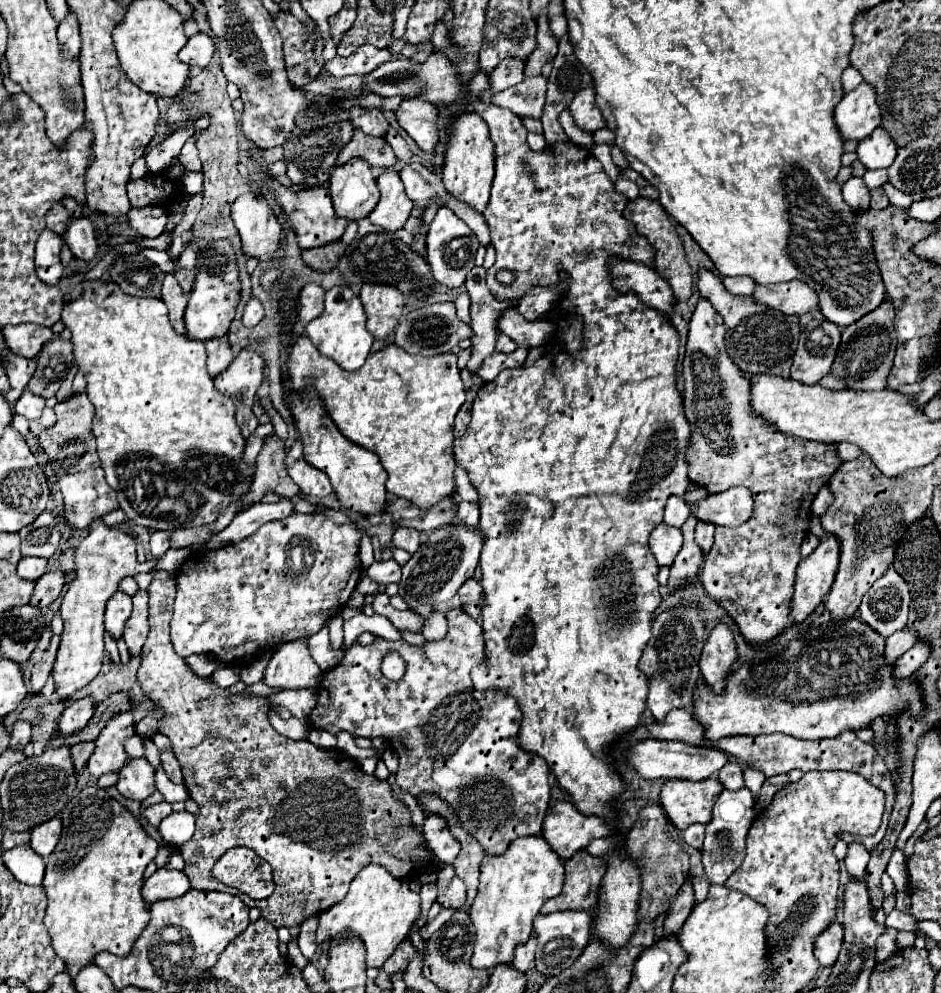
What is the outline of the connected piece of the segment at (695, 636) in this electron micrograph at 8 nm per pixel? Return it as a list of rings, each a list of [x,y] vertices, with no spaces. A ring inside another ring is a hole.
[[[670,609],[654,619],[652,639],[648,641],[648,647],[640,659],[640,671],[644,671],[650,681],[648,717],[652,721],[662,723],[672,709],[690,709],[694,705],[694,693],[702,681],[698,661],[704,635],[706,629],[696,609]]]

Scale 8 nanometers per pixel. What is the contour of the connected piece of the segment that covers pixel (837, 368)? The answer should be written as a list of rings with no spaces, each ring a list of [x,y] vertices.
[[[884,301],[878,309],[874,309],[872,313],[864,315],[860,321],[856,321],[844,329],[832,375],[842,377],[848,383],[848,389],[854,389],[854,391],[886,389],[886,379],[892,369],[894,353],[896,353],[894,315],[896,315],[894,305],[890,301]]]

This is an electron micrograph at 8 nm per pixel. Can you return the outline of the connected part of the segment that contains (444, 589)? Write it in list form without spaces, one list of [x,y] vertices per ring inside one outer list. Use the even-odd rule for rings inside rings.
[[[450,525],[434,529],[428,535],[428,541],[420,545],[420,549],[410,557],[410,561],[402,567],[402,579],[398,595],[408,603],[408,607],[418,605],[438,605],[450,601],[466,579],[474,575],[474,569],[480,559],[480,551],[484,545],[486,533],[480,527],[466,525]]]

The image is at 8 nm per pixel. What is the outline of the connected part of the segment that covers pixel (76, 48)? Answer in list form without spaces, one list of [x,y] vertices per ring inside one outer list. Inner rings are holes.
[[[68,13],[64,21],[60,21],[58,39],[60,39],[60,45],[64,47],[66,57],[76,57],[80,53],[80,29],[74,13]]]

